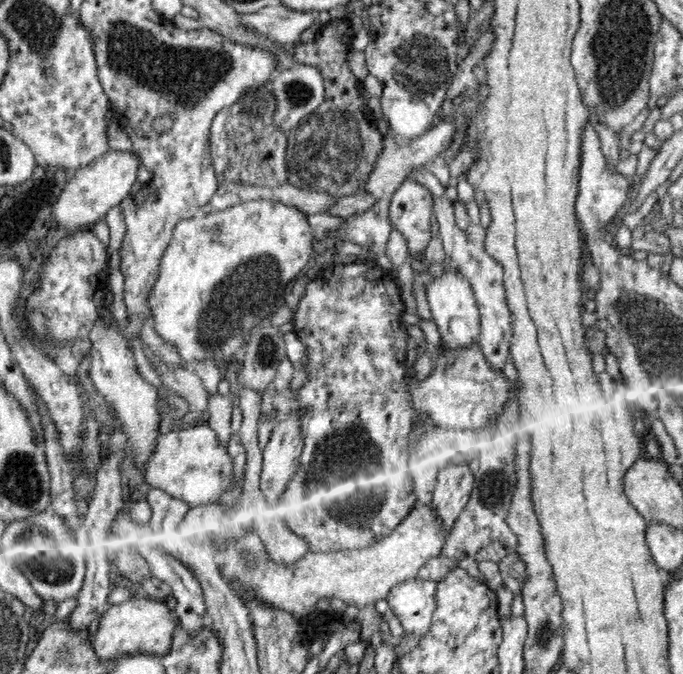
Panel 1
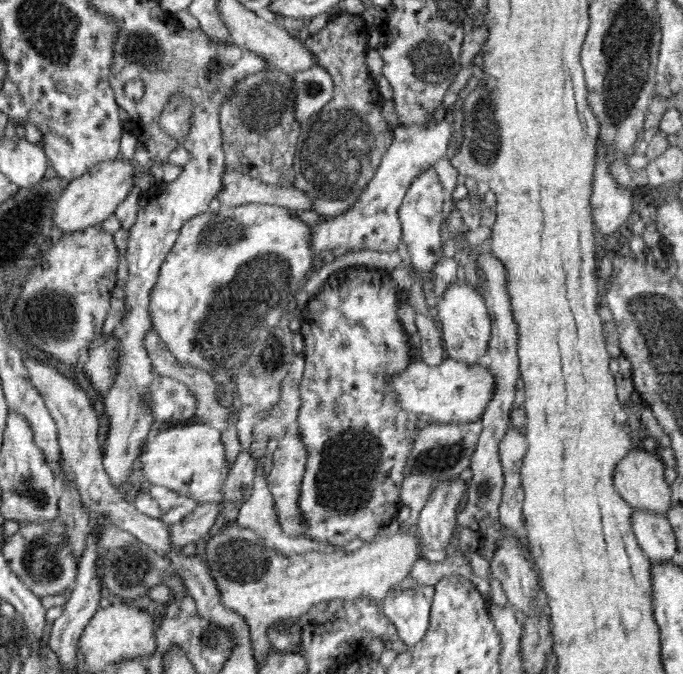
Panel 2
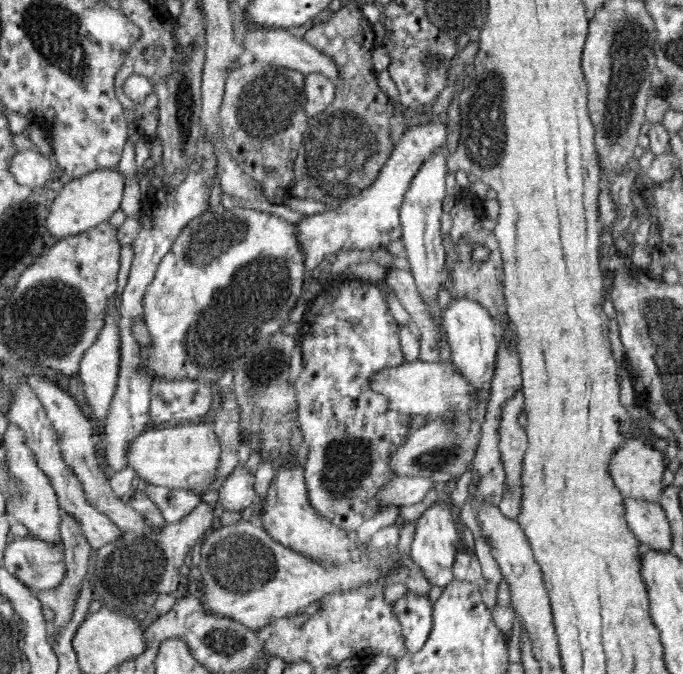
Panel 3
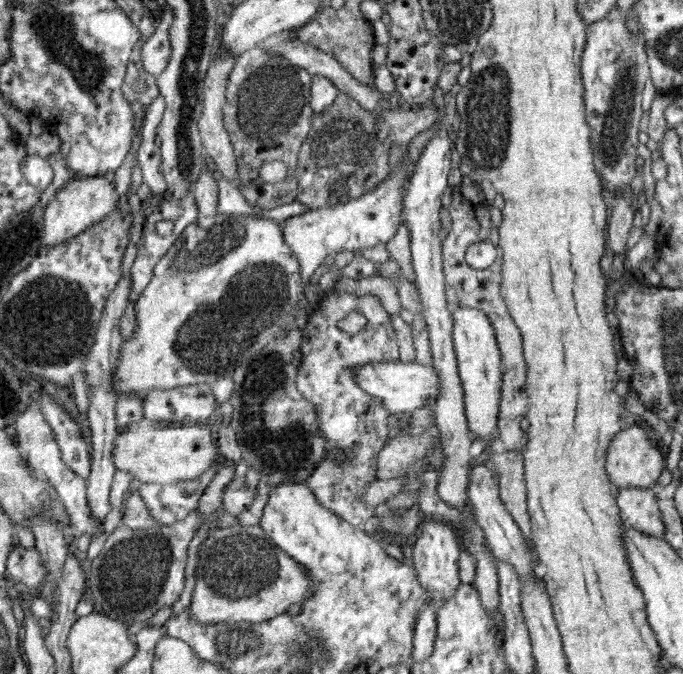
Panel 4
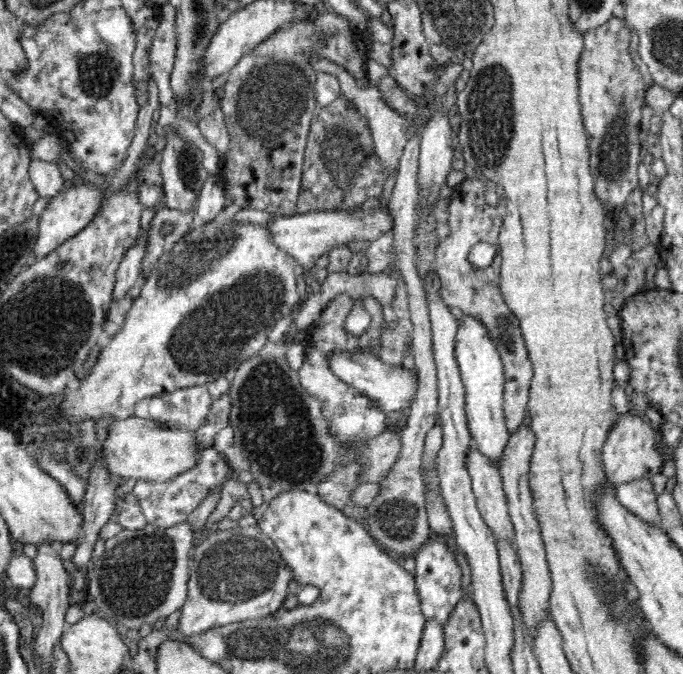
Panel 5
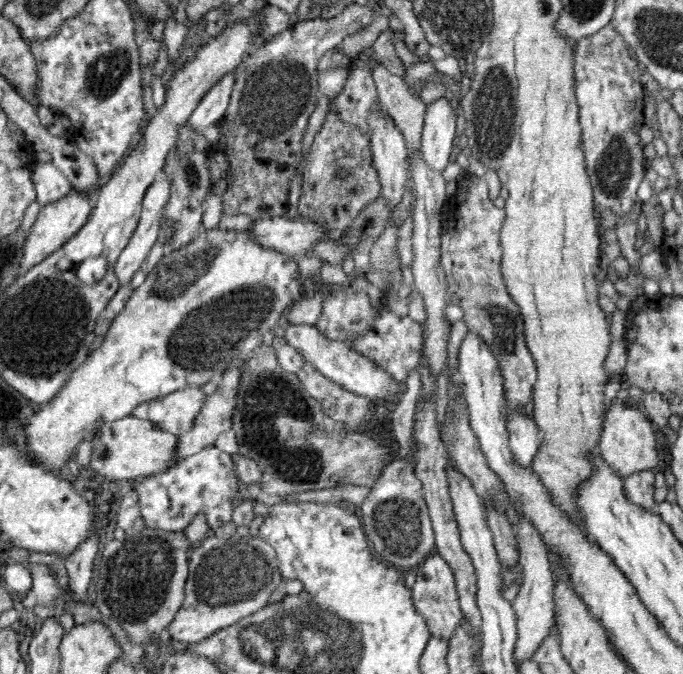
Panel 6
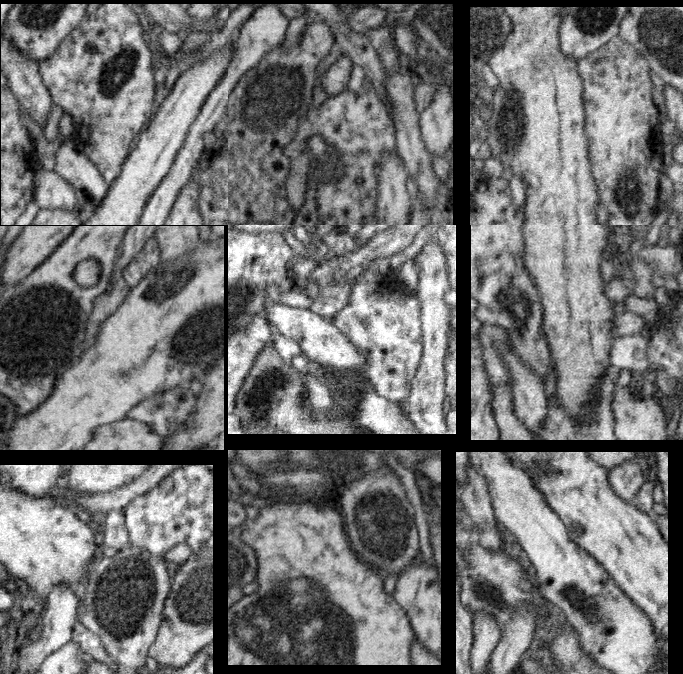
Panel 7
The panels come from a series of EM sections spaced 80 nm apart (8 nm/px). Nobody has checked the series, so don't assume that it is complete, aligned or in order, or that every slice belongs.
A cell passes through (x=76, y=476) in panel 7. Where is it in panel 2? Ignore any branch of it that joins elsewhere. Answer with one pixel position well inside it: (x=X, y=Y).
(x=191, y=460)

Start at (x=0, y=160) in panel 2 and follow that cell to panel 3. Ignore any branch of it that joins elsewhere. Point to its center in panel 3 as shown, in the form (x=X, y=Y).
(x=32, y=169)

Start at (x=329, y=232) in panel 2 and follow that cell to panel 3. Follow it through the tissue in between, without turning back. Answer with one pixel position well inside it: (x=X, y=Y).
(x=372, y=220)

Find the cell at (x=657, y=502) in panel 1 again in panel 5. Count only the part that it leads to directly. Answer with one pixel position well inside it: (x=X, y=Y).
(x=630, y=453)

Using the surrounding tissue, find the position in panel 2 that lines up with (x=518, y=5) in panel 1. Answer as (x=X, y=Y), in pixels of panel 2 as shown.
(x=525, y=3)

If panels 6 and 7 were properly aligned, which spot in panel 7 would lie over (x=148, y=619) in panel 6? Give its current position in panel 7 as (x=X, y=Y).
(x=133, y=634)

